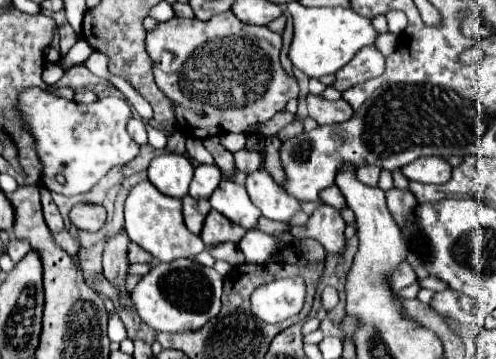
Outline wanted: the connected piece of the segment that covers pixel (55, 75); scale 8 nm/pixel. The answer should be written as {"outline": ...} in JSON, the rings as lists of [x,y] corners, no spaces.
{"outline":[[[46,63],[44,73],[42,73],[42,79],[44,79],[46,85],[54,85],[62,75],[64,75],[64,71],[62,71],[58,65],[54,65],[54,63]]]}

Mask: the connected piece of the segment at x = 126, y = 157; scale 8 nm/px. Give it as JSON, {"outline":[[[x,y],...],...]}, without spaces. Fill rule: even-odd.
{"outline":[[[34,87],[22,91],[18,105],[26,125],[30,127],[30,133],[36,139],[38,155],[44,165],[44,185],[50,191],[62,195],[86,193],[82,191],[82,179],[92,185],[112,167],[122,167],[138,155],[140,147],[126,131],[126,123],[132,113],[124,99],[102,97],[96,103],[80,105]],[[56,173],[62,173],[66,181],[56,183]]]}

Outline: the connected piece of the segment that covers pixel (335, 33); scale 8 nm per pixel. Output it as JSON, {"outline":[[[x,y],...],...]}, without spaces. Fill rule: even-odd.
{"outline":[[[298,1],[288,3],[288,11],[292,15],[294,23],[294,37],[290,43],[288,57],[294,67],[298,67],[302,73],[308,77],[324,77],[328,73],[336,73],[342,69],[358,49],[372,45],[378,37],[374,31],[370,19],[360,17],[354,9],[344,9],[344,7],[304,7]]]}

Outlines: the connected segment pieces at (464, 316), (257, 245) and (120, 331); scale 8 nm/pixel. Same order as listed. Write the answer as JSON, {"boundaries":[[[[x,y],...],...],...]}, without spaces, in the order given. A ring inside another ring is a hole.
{"boundaries":[[[[452,289],[436,293],[430,301],[434,311],[456,323],[472,323],[472,303],[474,301],[470,297]]],[[[257,228],[248,230],[238,245],[246,257],[246,263],[264,263],[264,259],[268,259],[268,257],[280,259],[274,237],[270,237]]],[[[116,311],[109,314],[107,331],[108,331],[108,337],[111,342],[120,343],[122,340],[128,337],[127,331]]]]}

